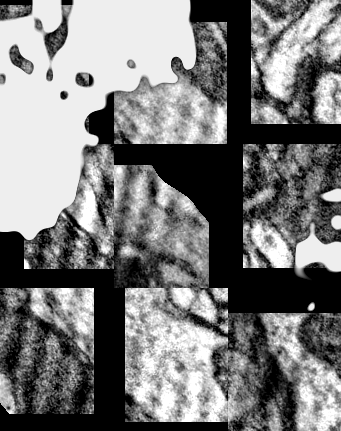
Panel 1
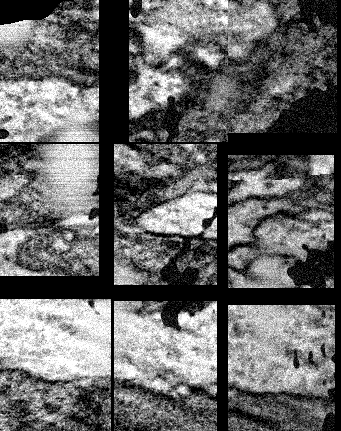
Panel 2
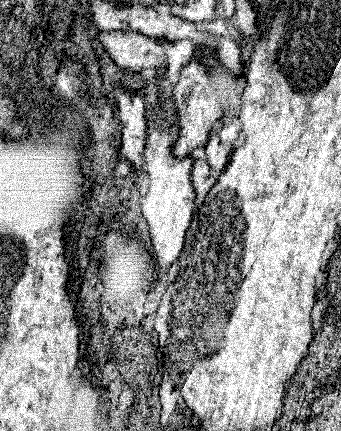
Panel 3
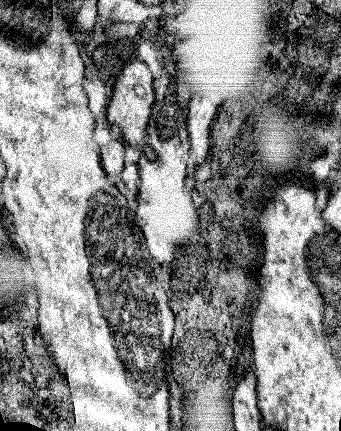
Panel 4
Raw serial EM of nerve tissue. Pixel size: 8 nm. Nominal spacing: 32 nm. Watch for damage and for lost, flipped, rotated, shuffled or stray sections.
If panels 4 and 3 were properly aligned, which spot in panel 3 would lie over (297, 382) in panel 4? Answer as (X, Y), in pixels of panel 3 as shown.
(33, 379)

